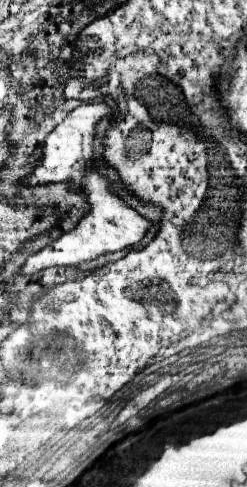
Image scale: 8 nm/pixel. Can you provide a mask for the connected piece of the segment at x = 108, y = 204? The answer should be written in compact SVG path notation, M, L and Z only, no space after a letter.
M82 103L80 107L76 107L74 111L70 111L58 125L56 129L46 137L44 141L44 161L40 159L38 165L34 167L32 173L28 173L20 185L48 185L48 183L68 183L70 189L78 189L86 195L88 199L88 213L80 219L80 223L64 233L60 239L52 241L50 245L46 245L42 251L30 255L26 259L26 263L20 269L20 275L34 275L42 269L54 267L54 265L76 265L82 261L90 261L96 259L100 255L106 253L114 253L114 251L122 251L126 247L134 247L138 245L138 241L144 237L144 233L148 231L150 223L146 219L142 219L140 215L136 215L134 209L130 209L120 197L116 197L110 187L106 177L98 175L92 169L92 141L94 141L94 131L96 131L96 123L108 113L108 105L106 103Z

